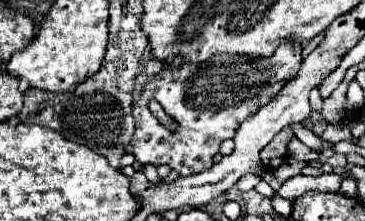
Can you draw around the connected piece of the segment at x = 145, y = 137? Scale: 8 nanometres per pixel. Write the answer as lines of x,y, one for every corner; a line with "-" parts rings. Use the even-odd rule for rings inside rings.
282,42
268,58
216,54
216,58
208,58
208,62
200,64
184,62
180,58
174,60
146,82
140,98
132,104
136,132
130,138
126,152
134,154
142,166
168,164
180,176
208,170
208,166
214,164
214,156
220,152
220,144
234,138
240,122
256,114
256,110
268,104
280,88
298,74
304,60
302,50
302,42
-
152,98
156,98
166,114
176,120
176,130
162,126
158,118
150,114
148,102

